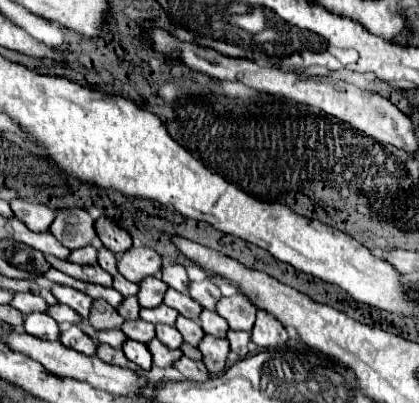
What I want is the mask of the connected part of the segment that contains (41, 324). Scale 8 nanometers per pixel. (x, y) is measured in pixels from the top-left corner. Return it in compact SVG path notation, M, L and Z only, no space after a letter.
M35 312L25 316L25 332L43 340L59 340L59 324L49 314Z

